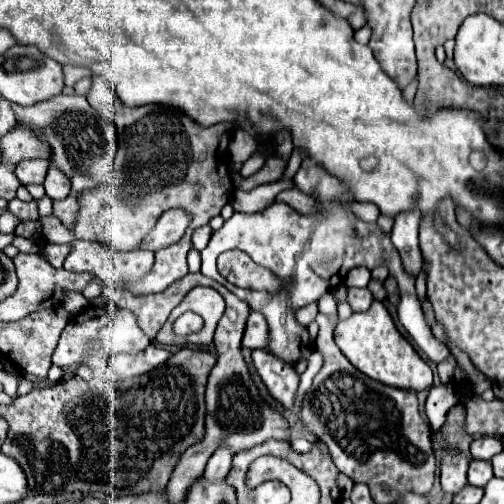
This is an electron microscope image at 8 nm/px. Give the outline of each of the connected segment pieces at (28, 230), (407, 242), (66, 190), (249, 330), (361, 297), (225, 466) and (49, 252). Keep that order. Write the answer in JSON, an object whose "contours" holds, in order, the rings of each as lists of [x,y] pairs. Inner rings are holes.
{"contours":[[[[37,221],[20,222],[16,226],[16,234],[24,238],[38,240],[41,237],[42,226]]],[[[402,212],[394,220],[392,228],[392,244],[396,246],[404,270],[410,276],[418,276],[422,270],[422,254],[418,248],[418,226],[420,226],[420,212]]],[[[52,164],[46,180],[44,180],[44,188],[46,188],[46,196],[50,196],[52,200],[62,200],[66,196],[70,196],[72,188],[70,188],[70,180]]],[[[252,310],[246,322],[242,346],[254,350],[254,348],[266,348],[266,344],[268,344],[268,324],[260,312]]],[[[348,288],[348,296],[346,302],[352,306],[354,312],[364,312],[370,308],[372,304],[372,294],[368,292],[368,288]]],[[[218,448],[218,450],[212,454],[212,458],[208,460],[208,466],[206,466],[206,470],[204,470],[204,476],[206,476],[208,480],[212,480],[212,482],[222,480],[224,476],[228,476],[230,466],[232,466],[232,456],[234,456],[234,454],[232,454],[228,448]]],[[[46,244],[42,252],[46,254],[46,258],[48,258],[56,268],[60,268],[62,262],[64,262],[64,258],[66,258],[68,252],[70,252],[70,246],[62,246],[62,244]]]]}

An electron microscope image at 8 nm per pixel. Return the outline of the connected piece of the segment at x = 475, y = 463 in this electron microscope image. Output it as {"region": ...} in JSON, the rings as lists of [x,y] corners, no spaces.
{"region":[[[472,460],[468,470],[468,484],[472,486],[486,486],[492,478],[492,464],[486,460]]]}

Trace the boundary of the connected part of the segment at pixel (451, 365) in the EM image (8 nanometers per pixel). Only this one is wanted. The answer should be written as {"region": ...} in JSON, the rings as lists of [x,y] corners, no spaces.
{"region":[[[450,356],[446,364],[438,364],[438,374],[442,384],[448,384],[453,379],[455,364],[457,362],[453,356]]]}

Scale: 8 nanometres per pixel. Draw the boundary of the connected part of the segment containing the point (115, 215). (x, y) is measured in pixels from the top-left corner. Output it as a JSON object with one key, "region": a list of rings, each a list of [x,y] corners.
{"region":[[[92,76],[92,88],[86,98],[102,118],[116,124],[118,154],[114,160],[112,180],[108,184],[100,184],[98,188],[84,190],[78,196],[80,208],[74,216],[70,232],[80,240],[100,242],[118,252],[130,252],[132,248],[140,248],[146,230],[150,230],[150,224],[154,224],[162,212],[170,208],[188,210],[192,214],[192,222],[182,240],[156,250],[156,260],[148,274],[138,280],[120,282],[120,286],[134,296],[160,292],[160,286],[168,286],[188,274],[186,254],[192,248],[192,232],[208,224],[212,216],[218,216],[222,206],[232,198],[234,186],[226,180],[230,176],[224,176],[220,170],[224,170],[224,162],[228,162],[222,160],[222,148],[228,148],[234,126],[216,124],[200,128],[178,110],[158,104],[126,108],[100,76]]]}

